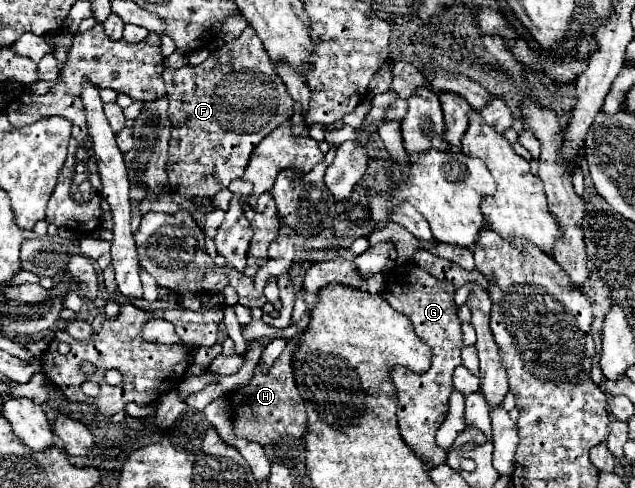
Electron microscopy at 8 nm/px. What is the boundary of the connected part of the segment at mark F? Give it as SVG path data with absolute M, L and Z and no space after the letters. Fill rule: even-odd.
M247 27L237 39L213 51L201 65L185 65L181 69L167 67L163 77L169 95L169 121L173 121L167 175L171 189L187 199L213 197L233 179L239 179L253 147L293 115L295 101L289 97L285 83L277 75L253 27Z

